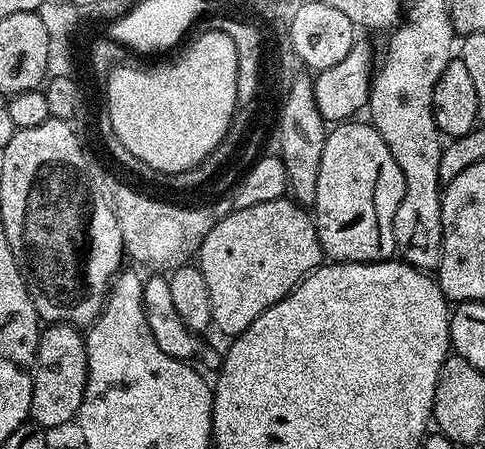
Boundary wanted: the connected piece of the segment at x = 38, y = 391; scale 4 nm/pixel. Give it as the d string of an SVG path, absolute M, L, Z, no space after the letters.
M48 324L38 336L37 357L31 372L32 393L30 420L52 431L76 418L86 389L87 359L85 338L74 324Z

